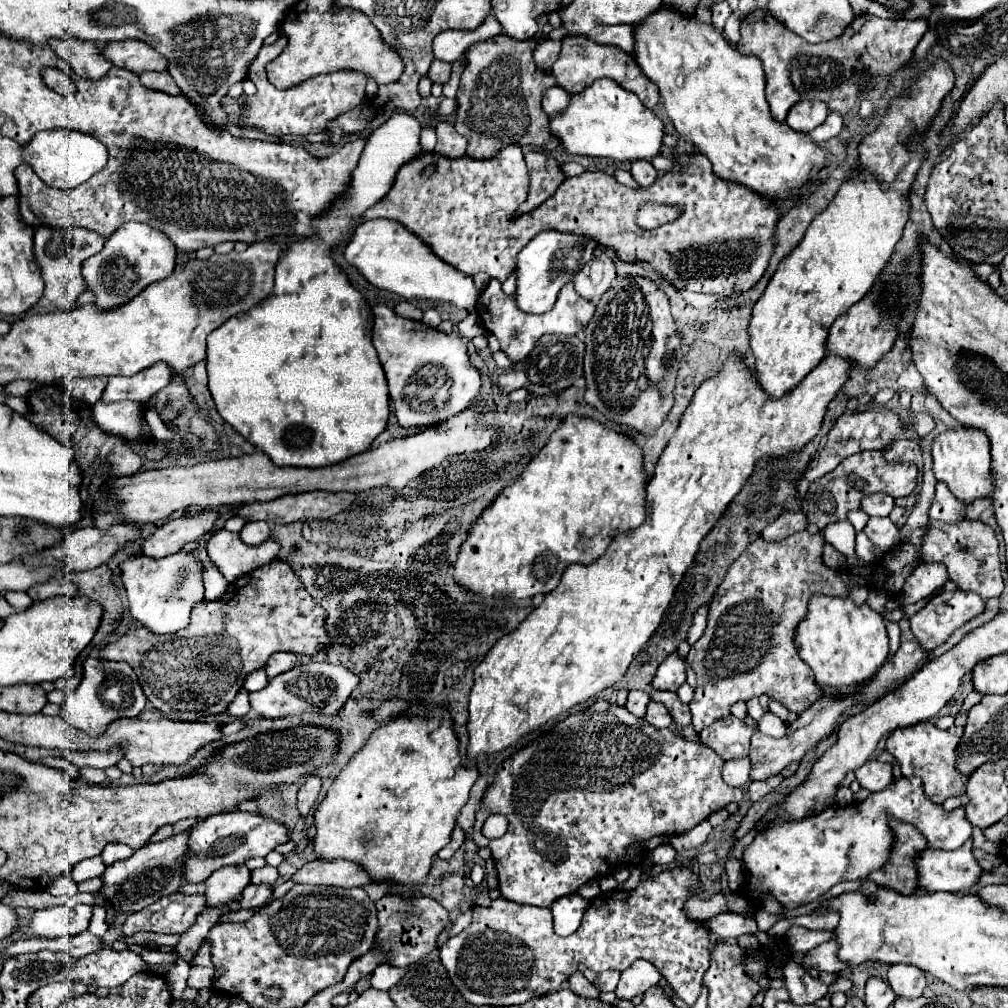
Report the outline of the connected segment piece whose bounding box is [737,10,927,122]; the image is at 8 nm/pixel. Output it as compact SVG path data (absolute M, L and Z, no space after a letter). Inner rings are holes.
M755 10L741 22L741 40L737 44L737 50L741 54L753 54L763 60L767 74L765 92L771 114L775 120L783 122L791 106L801 100L821 100L829 106L829 110L841 112L841 116L845 116L849 110L855 108L863 94L873 88L873 72L877 72L873 68L881 68L881 74L897 72L911 60L913 48L925 32L927 24L923 18L913 22L885 20L879 16L861 14L845 28L839 38L821 44L809 44L781 26L781 22L777 22L767 10ZM861 76L867 78L863 88L859 86Z

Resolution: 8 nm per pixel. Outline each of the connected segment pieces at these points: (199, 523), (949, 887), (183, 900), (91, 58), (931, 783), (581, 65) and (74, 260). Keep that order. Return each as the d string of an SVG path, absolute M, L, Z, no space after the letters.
M203 512L201 516L181 516L177 520L171 520L143 540L141 554L149 558L165 558L169 554L175 554L183 548L183 544L197 540L209 532L217 516L217 512Z
M973 838L957 850L923 850L917 858L919 886L933 892L959 892L979 884L983 868L973 858Z
M169 894L145 910L127 916L123 928L151 932L187 932L199 912L205 908L205 896Z
M77 38L55 40L51 42L51 48L61 58L65 58L81 78L89 80L103 78L113 66L109 60L101 58L101 50L93 42L81 42Z
M921 722L909 728L899 728L887 738L887 752L895 756L895 760L901 766L903 776L921 776L925 794L933 802L943 802L949 796L961 796L965 792L965 782L961 774L955 770L955 748L959 744L959 738L963 734L963 728L957 726L955 730L939 730L933 722Z
M565 36L563 38L561 54L559 54L557 62L553 64L553 76L557 78L557 84L563 90L567 90L569 94L579 94L581 90L585 90L585 86L591 86L595 80L611 78L625 90L635 92L647 108L653 108L659 102L657 86L653 86L653 82L649 82L649 78L641 72L641 68L637 66L637 62L631 54L623 52L619 46L601 46L593 40L589 40L587 36Z
M41 226L35 230L35 244L33 254L37 258L37 266L45 280L45 292L43 298L57 310L67 310L81 292L85 292L85 282L81 276L81 264L101 252L105 244L105 238L99 234L85 230L85 228L49 228Z

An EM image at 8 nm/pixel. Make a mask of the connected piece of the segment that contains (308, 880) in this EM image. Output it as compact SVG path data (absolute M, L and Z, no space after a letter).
M313 860L301 866L293 876L291 882L295 884L325 884L325 886L339 886L339 888L355 888L365 886L371 882L369 876L365 876L365 870L361 866L353 866L353 862L347 860Z

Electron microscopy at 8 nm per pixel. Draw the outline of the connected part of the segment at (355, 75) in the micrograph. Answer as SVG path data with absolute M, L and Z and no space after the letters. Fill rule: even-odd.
M281 34L273 44L261 46L257 58L249 66L247 78L257 86L257 92L247 98L247 108L243 108L243 124L257 126L265 130L271 136L283 136L283 134L313 134L313 132L325 132L327 124L333 122L337 116L359 108L365 100L365 84L369 80L367 74L361 74L357 70L339 70L331 72L325 76L313 76L303 84L297 84L289 90L277 90L267 74L265 66L267 62L275 60L281 52L283 46L287 46L287 36ZM245 114L249 122L245 122Z

